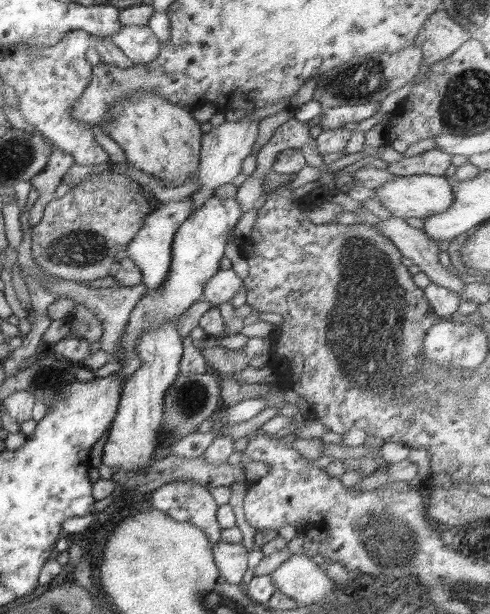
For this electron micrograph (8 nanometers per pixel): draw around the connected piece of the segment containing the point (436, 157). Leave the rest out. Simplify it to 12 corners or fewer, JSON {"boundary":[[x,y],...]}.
{"boundary":[[433,149],[381,168],[395,176],[445,176],[452,156]]}

